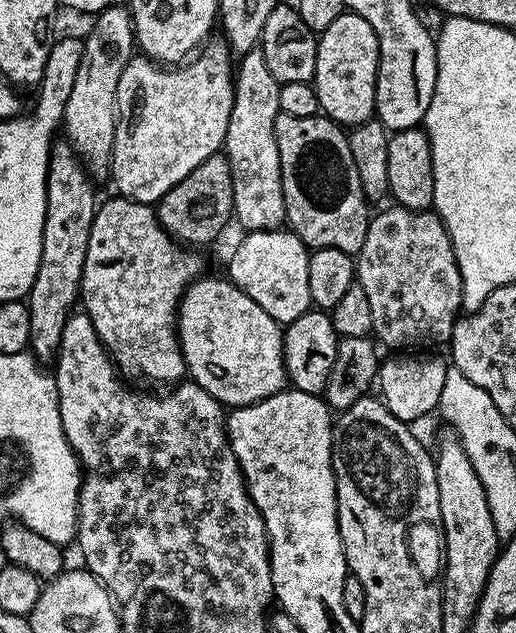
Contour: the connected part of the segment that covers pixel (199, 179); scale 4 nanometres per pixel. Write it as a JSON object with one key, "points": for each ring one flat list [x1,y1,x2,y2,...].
{"points":[[223,152,209,156,209,160,197,164,197,168,193,168,193,172,189,172,189,176,185,176,185,180,181,180,176,186,169,188,169,192,165,192,165,196,159,199,157,203,160,224,167,229,167,233,176,242,188,248,200,248,199,246,209,245,226,228,227,221,232,221,234,212,233,172,227,155]]}

